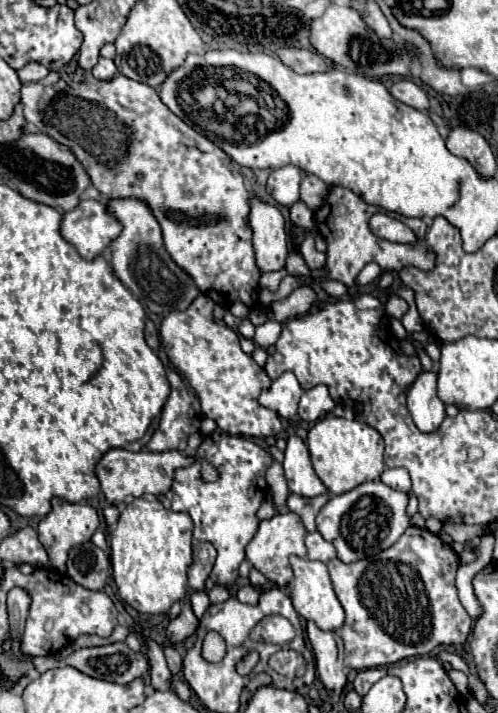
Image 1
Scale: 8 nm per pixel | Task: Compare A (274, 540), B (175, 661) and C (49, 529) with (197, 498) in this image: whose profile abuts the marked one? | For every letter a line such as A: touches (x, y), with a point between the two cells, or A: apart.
A: touches (251, 540)
B: apart
C: apart

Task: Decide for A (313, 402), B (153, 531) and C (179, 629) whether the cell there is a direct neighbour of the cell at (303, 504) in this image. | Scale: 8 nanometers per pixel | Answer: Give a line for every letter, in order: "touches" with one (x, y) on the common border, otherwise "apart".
A: apart
B: apart
C: apart

